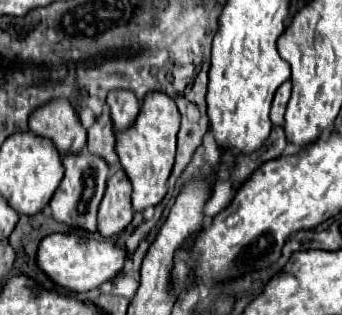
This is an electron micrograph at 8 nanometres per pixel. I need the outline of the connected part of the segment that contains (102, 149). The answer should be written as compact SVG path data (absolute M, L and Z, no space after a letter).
M104 107L102 115L96 117L92 127L88 129L88 149L90 149L90 153L104 157L112 169L118 169L120 163L118 163L118 155L114 151L114 143L116 143L114 123L110 121L108 107Z

